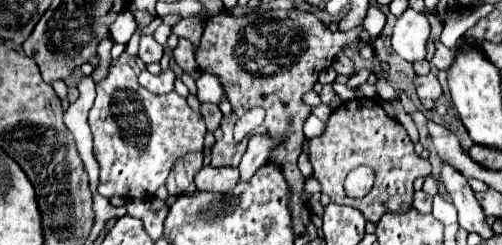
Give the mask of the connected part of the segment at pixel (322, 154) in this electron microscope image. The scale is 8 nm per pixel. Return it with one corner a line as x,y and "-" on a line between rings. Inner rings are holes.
350,101
334,109
324,135
310,139
310,163
314,167
314,179
320,181
322,193
330,195
332,203
348,205
358,209
366,221
378,223
384,213
406,213
412,209
414,189
412,183
418,175
428,175
432,171
430,161
424,161
416,155
414,143
410,141
402,123
392,121
382,105
376,101
358,103
-
368,165
376,173
376,183
364,199
350,199
344,195
344,179
352,169

